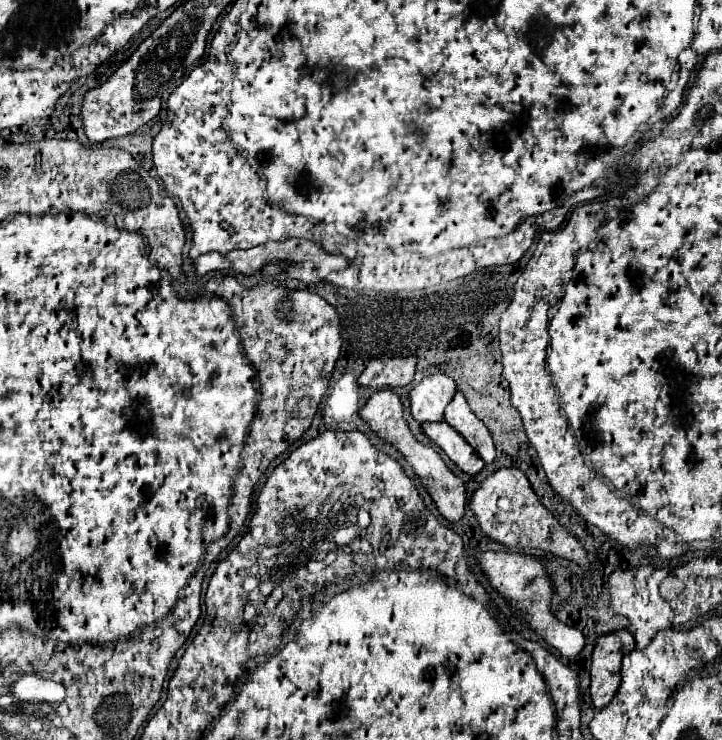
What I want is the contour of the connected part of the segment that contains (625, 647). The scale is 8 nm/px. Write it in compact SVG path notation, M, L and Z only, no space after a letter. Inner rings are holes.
M614 631L598 639L590 667L590 697L596 709L606 707L616 695L616 689L620 687L620 661L634 647L636 645L630 631Z

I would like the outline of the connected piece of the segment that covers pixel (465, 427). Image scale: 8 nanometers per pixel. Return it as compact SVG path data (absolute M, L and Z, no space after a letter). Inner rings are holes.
M456 391L454 399L448 403L448 407L444 411L444 421L450 427L454 427L472 445L472 449L480 455L480 459L486 465L494 461L496 449L494 449L492 437L490 437L486 425L472 413L472 409L468 407L468 403L460 391Z

